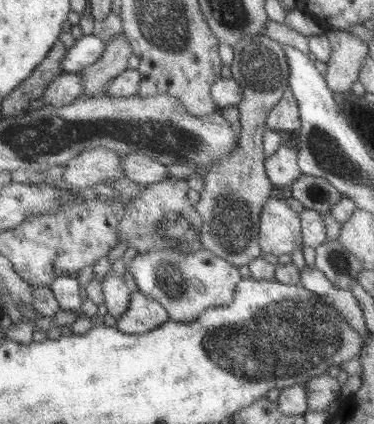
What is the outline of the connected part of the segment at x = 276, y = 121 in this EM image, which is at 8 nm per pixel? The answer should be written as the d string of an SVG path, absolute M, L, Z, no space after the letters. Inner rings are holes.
M290 87L284 90L282 99L268 111L266 125L281 134L295 134L302 127L296 98Z

